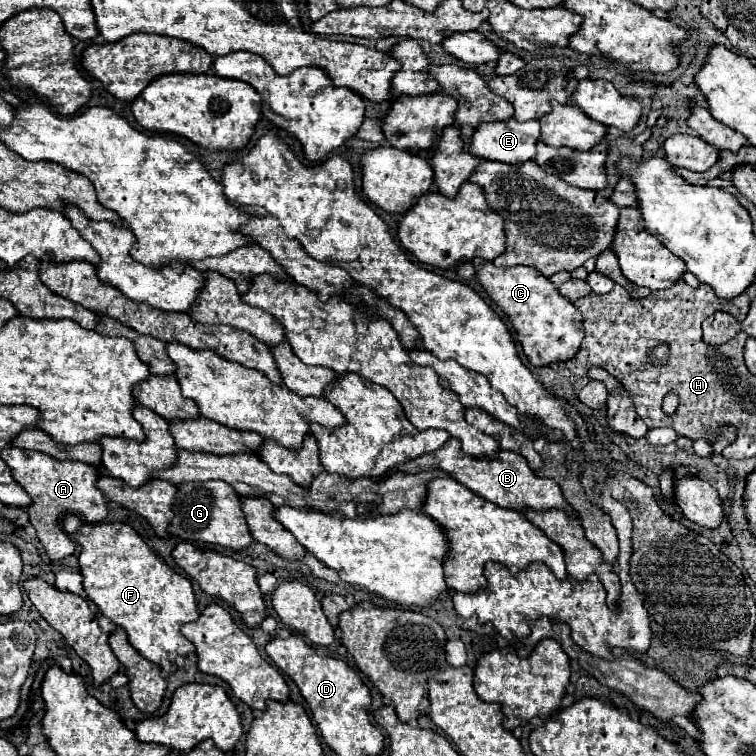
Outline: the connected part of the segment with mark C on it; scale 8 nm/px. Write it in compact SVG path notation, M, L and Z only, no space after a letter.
M474 259L472 265L474 265L476 277L478 277L480 285L484 287L484 291L488 293L488 297L512 321L512 325L518 333L522 351L534 367L568 361L578 353L580 343L584 339L582 313L568 299L564 299L558 293L558 289L552 285L550 279L546 279L538 271L534 271L530 267L522 267L522 265L502 269L486 259Z

